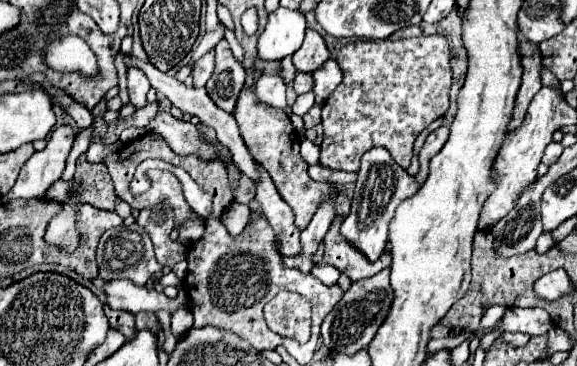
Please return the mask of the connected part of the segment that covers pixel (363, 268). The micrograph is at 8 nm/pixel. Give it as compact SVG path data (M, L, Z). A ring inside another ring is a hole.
M338 218L338 226L332 226L324 238L326 252L322 260L326 264L336 266L340 272L348 274L350 280L362 280L374 276L382 268L390 266L390 250L386 250L376 262L370 262L368 258L364 258L360 250L354 250L354 246L350 246L350 242L346 242L346 238L342 238L340 234L342 222L344 218Z

